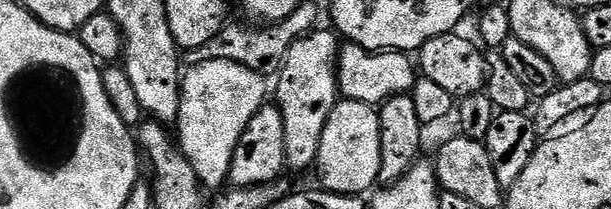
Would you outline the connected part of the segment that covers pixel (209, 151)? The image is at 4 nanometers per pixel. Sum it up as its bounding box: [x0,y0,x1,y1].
[175,61,266,189]

